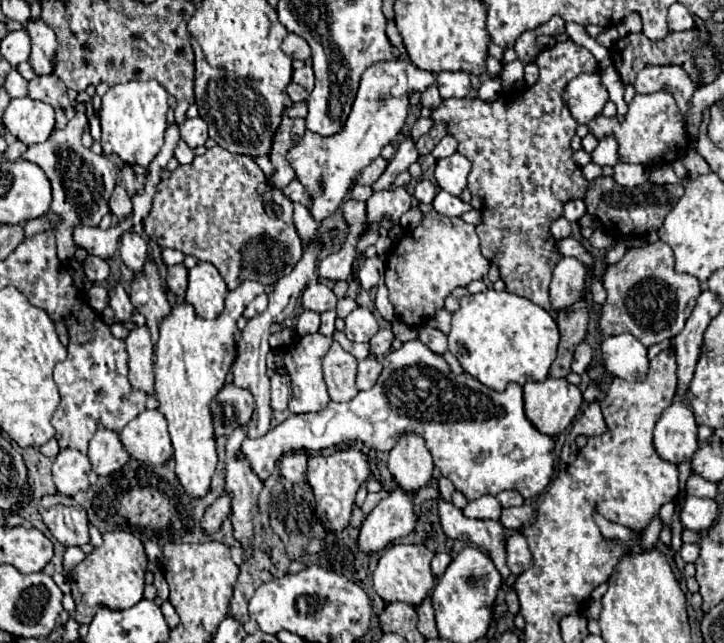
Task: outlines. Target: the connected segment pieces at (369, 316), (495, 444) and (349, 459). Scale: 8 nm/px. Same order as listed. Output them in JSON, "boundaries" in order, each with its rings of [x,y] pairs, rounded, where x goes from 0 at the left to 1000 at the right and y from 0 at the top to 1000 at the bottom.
{"boundaries":[[[[493,477],[477,496],[477,521],[485,530],[507,533],[521,515],[523,515],[523,502],[521,502],[518,490],[510,481],[504,481],[504,477]]],[[[562,530],[562,533],[557,533],[554,543],[540,546],[540,549],[532,555],[532,561],[529,561],[529,577],[526,577],[521,596],[515,599],[515,605],[510,605],[510,608],[496,608],[496,614],[488,617],[488,621],[479,624],[479,627],[463,627],[463,624],[457,624],[457,627],[454,627],[446,639],[441,639],[441,642],[402,645],[399,652],[394,652],[391,658],[385,658],[383,664],[377,664],[369,677],[363,677],[363,680],[358,680],[358,683],[338,683],[338,686],[333,689],[333,714],[344,717],[344,723],[349,726],[349,733],[355,733],[355,742],[358,742],[360,748],[366,748],[366,745],[380,733],[380,720],[388,714],[388,708],[394,705],[394,698],[396,698],[396,701],[407,701],[407,698],[435,698],[435,701],[441,701],[441,698],[452,698],[452,695],[468,692],[468,689],[474,689],[477,683],[479,683],[479,686],[485,686],[485,683],[490,686],[490,683],[493,683],[493,686],[501,686],[501,689],[507,689],[507,692],[512,692],[515,698],[537,701],[537,698],[546,692],[546,686],[548,686],[551,677],[557,677],[557,673],[576,673],[576,677],[581,677],[581,680],[587,683],[590,698],[593,698],[593,705],[598,708],[601,726],[606,726],[609,736],[612,736],[612,742],[617,742],[617,745],[628,754],[628,760],[637,764],[648,779],[662,776],[664,770],[686,770],[686,767],[692,767],[692,764],[698,764],[698,760],[714,760],[725,776],[731,776],[731,773],[736,773],[736,770],[744,770],[744,767],[758,754],[761,739],[764,739],[764,711],[761,711],[761,701],[764,701],[764,695],[767,695],[767,680],[747,673],[747,670],[728,652],[728,645],[725,645],[725,639],[722,639],[722,605],[720,605],[720,599],[717,599],[717,596],[703,596],[700,605],[698,605],[695,611],[686,611],[686,608],[670,602],[667,596],[662,596],[659,589],[653,589],[653,586],[645,583],[645,580],[626,583],[626,580],[620,580],[620,577],[623,577],[623,574],[620,574],[620,568],[615,565],[615,558],[612,558],[609,552],[593,546],[581,530]]],[[[471,698],[460,708],[430,708],[427,711],[427,729],[424,729],[424,748],[435,767],[438,792],[446,798],[449,816],[457,826],[471,826],[482,816],[485,788],[490,782],[493,760],[499,751],[504,751],[510,739],[510,717],[507,711],[493,698]]]]}

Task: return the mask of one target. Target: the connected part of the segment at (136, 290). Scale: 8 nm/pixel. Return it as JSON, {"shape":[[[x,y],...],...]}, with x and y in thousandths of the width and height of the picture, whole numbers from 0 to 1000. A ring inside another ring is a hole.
{"shape":[[[206,406],[198,425],[186,425],[178,462],[181,462],[184,477],[195,490],[200,490],[203,509],[209,515],[209,530],[211,537],[217,537],[220,502],[222,496],[228,496],[228,490],[233,490],[236,474],[231,468],[231,456],[225,449],[225,437],[214,409]]]}

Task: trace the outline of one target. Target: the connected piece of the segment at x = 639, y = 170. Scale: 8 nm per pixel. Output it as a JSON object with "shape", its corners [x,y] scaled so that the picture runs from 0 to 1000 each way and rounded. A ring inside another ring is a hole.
{"shape":[[[852,253],[847,260],[847,278],[858,285],[860,291],[880,291],[896,278],[896,269],[885,257],[869,257],[869,253]]]}

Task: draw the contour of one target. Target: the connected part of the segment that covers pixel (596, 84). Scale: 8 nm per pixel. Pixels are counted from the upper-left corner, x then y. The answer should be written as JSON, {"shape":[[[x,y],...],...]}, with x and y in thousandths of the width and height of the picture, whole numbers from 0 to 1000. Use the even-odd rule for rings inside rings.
{"shape":[[[805,114],[786,126],[778,145],[778,156],[786,163],[791,185],[800,194],[808,194],[833,173],[836,160],[841,157],[841,148],[838,138],[830,135],[830,120],[825,114]]]}

